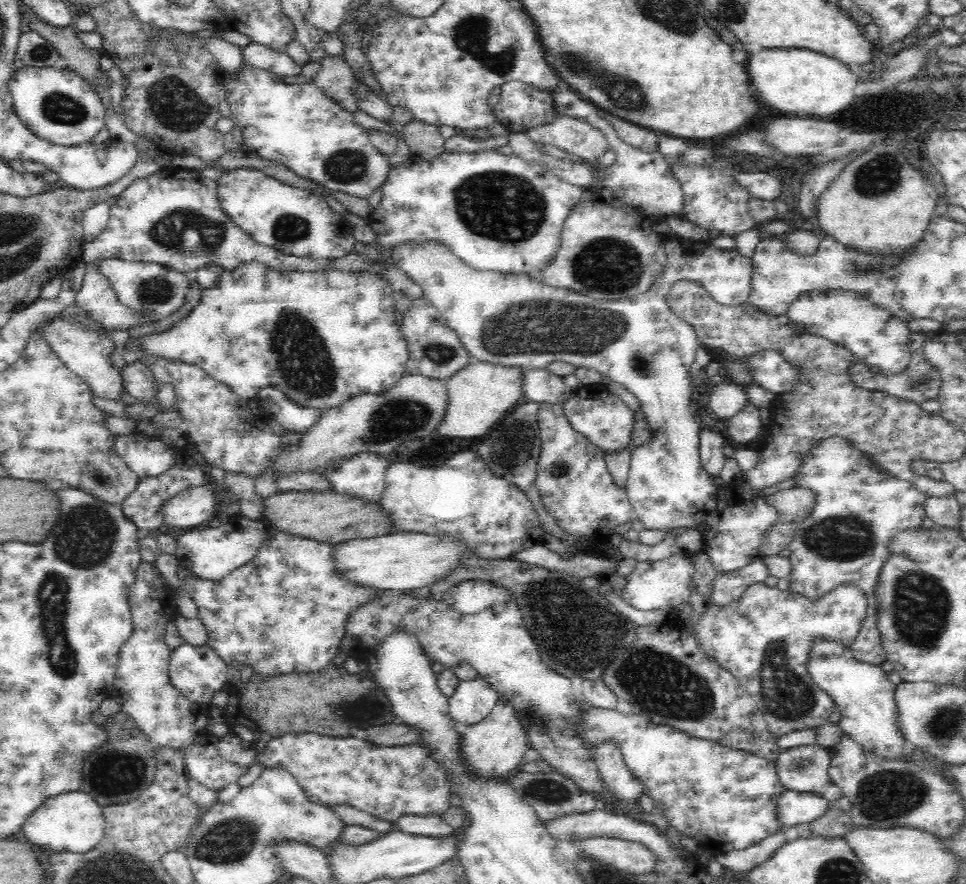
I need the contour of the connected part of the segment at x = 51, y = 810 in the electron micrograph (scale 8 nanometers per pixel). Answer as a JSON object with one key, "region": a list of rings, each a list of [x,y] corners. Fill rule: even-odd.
{"region":[[[84,792],[60,794],[50,797],[26,820],[22,834],[28,839],[29,844],[38,844],[44,848],[44,851],[50,848],[50,851],[58,850],[82,854],[96,847],[103,838],[103,810],[104,808],[100,808],[92,800],[92,796],[88,796]]]}

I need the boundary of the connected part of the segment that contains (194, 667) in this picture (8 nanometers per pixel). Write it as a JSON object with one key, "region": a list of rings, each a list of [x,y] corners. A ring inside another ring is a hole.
{"region":[[[185,642],[175,648],[172,650],[168,668],[169,682],[190,703],[210,704],[218,692],[230,687],[226,678],[227,664],[207,644],[192,646]]]}

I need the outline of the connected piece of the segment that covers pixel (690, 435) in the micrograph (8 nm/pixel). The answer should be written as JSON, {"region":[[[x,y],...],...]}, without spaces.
{"region":[[[668,234],[663,237],[661,247],[665,250],[666,260],[661,265],[661,273],[655,278],[651,287],[643,293],[634,294],[628,299],[618,300],[600,300],[589,297],[588,295],[572,292],[562,287],[550,286],[542,280],[528,278],[528,275],[502,274],[497,272],[482,272],[468,266],[462,259],[458,258],[448,244],[438,239],[416,239],[411,241],[404,241],[395,244],[389,251],[391,262],[395,267],[403,270],[412,282],[421,286],[423,297],[433,304],[433,307],[444,318],[446,325],[452,328],[453,332],[458,334],[462,345],[471,355],[472,361],[488,362],[492,365],[502,367],[516,367],[518,369],[544,369],[554,361],[562,361],[572,364],[575,368],[589,368],[603,374],[604,378],[608,378],[612,382],[622,384],[622,387],[628,388],[636,399],[640,401],[641,410],[644,411],[646,421],[652,429],[656,430],[654,438],[648,443],[642,443],[639,447],[632,449],[631,469],[628,476],[627,484],[625,485],[628,498],[633,510],[634,518],[640,520],[645,529],[661,530],[662,532],[671,532],[674,530],[688,530],[692,529],[702,519],[711,516],[711,513],[716,509],[716,483],[708,476],[708,473],[701,466],[700,457],[700,430],[702,425],[697,420],[694,411],[690,408],[690,397],[693,393],[692,380],[690,378],[690,370],[695,364],[695,357],[697,351],[701,348],[701,342],[690,324],[680,319],[678,315],[674,314],[667,305],[667,294],[669,290],[676,284],[676,281],[692,281],[697,282],[703,289],[718,303],[726,306],[738,306],[749,302],[749,292],[751,290],[751,276],[752,276],[752,257],[740,254],[736,249],[726,250],[715,247],[703,241],[696,241],[687,239],[678,235]]]}

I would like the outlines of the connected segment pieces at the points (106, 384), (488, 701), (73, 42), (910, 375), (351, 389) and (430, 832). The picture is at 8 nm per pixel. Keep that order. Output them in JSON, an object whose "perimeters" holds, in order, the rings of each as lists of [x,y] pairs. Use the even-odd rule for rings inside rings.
{"perimeters":[[[[54,318],[51,324],[43,331],[50,345],[56,352],[60,361],[66,364],[72,373],[78,378],[82,378],[84,383],[88,385],[92,396],[110,400],[110,402],[120,402],[125,390],[121,372],[121,363],[116,363],[111,357],[112,351],[115,349],[114,344],[110,341],[110,337],[104,337],[94,333],[94,331],[86,331],[82,329],[80,324],[66,323],[62,319]]],[[[479,676],[470,682],[461,681],[456,692],[449,698],[449,715],[462,727],[478,724],[486,718],[499,700],[499,694]]],[[[37,18],[29,24],[32,32],[42,35],[51,42],[61,55],[63,66],[84,79],[94,90],[110,88],[110,76],[100,69],[102,52],[86,47],[72,26],[56,27],[44,19]]],[[[910,333],[909,346],[912,348],[913,360],[902,374],[892,374],[892,376],[882,376],[874,374],[861,363],[853,363],[848,370],[851,381],[855,385],[862,385],[868,391],[878,391],[884,394],[890,394],[897,398],[914,401],[915,403],[926,400],[936,399],[938,390],[940,390],[940,375],[938,371],[924,359],[924,336],[920,333]]],[[[248,261],[238,266],[236,270],[225,270],[209,289],[203,289],[198,306],[192,310],[188,318],[182,320],[174,329],[161,334],[152,334],[144,341],[131,339],[127,349],[140,344],[144,345],[143,354],[156,354],[161,358],[172,358],[186,364],[195,365],[212,378],[226,384],[235,394],[242,399],[255,399],[258,390],[271,387],[284,392],[294,402],[307,408],[324,410],[336,408],[348,400],[362,394],[381,394],[393,388],[404,375],[407,374],[406,366],[409,360],[409,351],[406,338],[401,334],[401,328],[396,326],[395,310],[393,307],[393,290],[381,277],[370,271],[346,271],[338,269],[324,270],[274,270],[264,266],[258,261]]],[[[406,814],[394,823],[394,828],[406,834],[419,835],[444,841],[450,838],[454,829],[440,821],[438,815]]]]}

